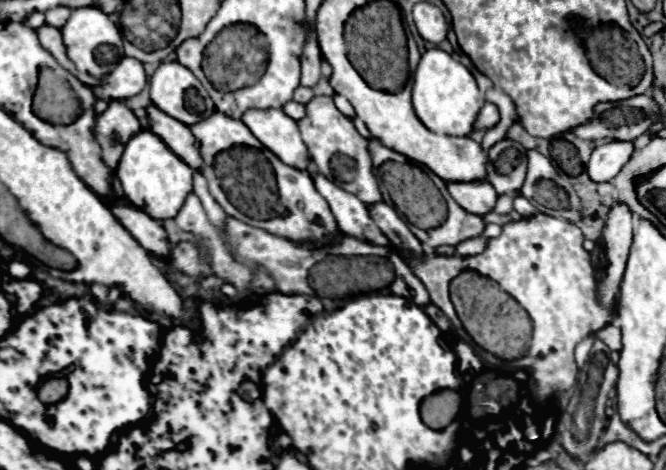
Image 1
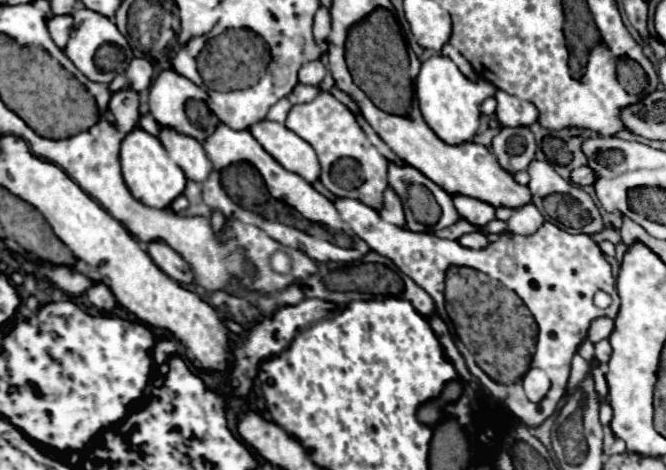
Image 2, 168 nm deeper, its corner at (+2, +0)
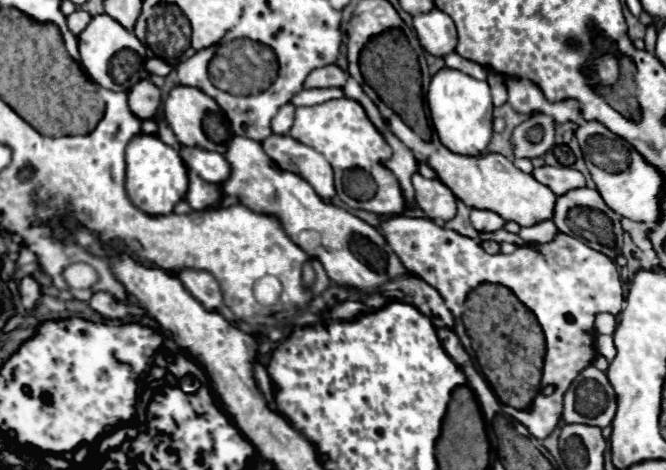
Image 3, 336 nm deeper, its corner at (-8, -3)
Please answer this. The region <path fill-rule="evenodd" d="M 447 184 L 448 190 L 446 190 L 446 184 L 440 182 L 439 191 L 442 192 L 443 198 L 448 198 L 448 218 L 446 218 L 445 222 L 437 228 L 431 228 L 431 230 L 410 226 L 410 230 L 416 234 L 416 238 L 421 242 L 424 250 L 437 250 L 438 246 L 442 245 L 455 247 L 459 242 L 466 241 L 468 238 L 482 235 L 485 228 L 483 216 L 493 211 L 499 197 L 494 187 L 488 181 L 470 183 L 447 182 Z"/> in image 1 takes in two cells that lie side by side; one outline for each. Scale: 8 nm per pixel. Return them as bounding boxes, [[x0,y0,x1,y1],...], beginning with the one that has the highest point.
[[447,181,499,217],[410,182,485,250]]

